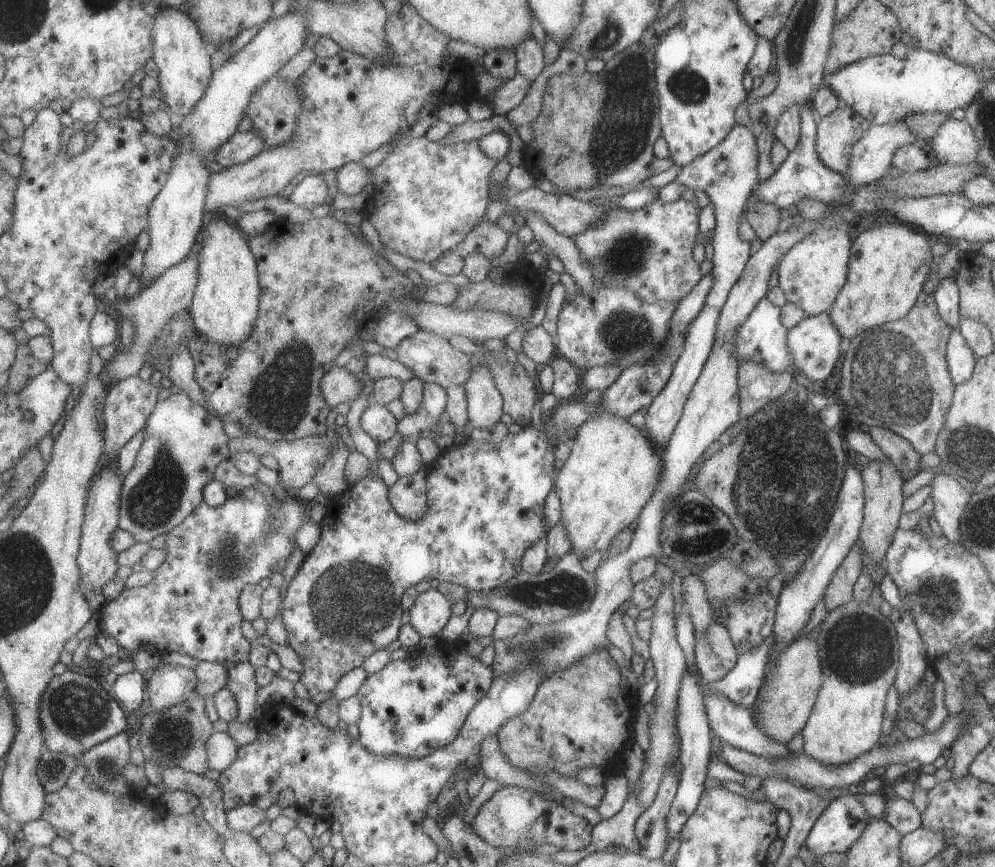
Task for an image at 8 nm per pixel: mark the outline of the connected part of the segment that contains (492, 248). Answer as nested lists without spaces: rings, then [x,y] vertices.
[[[488,216],[482,220],[478,228],[474,228],[472,234],[466,238],[456,252],[464,257],[473,254],[486,254],[490,260],[500,257],[509,246],[511,232],[502,229],[498,222],[490,222]]]

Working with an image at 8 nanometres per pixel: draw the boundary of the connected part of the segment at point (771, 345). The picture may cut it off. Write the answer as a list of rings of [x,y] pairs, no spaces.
[[[767,297],[762,298],[756,304],[756,308],[752,310],[750,316],[746,318],[746,322],[736,332],[736,340],[734,340],[736,360],[740,363],[756,362],[756,364],[764,364],[774,374],[790,372],[793,376],[797,376],[794,358],[788,350],[788,340],[786,340],[788,329],[782,324],[780,316],[781,308],[770,302]]]

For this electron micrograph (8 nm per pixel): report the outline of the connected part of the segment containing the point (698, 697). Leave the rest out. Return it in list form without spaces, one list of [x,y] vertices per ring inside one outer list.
[[[686,662],[686,674],[682,676],[682,682],[678,690],[678,717],[677,728],[680,733],[680,756],[682,763],[682,774],[680,774],[679,786],[674,797],[670,814],[668,814],[668,841],[674,838],[675,834],[681,832],[684,824],[694,810],[698,806],[699,800],[704,792],[704,782],[708,778],[708,764],[710,764],[710,739],[713,737],[710,726],[708,724],[708,716],[706,716],[706,708],[704,708],[704,696],[702,696],[702,688],[700,688],[700,678],[688,670],[688,662]]]

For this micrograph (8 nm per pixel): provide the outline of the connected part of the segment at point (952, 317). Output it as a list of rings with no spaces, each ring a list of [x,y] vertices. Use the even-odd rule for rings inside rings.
[[[944,278],[940,280],[934,290],[934,300],[938,304],[938,314],[951,329],[959,328],[962,320],[959,305],[959,288],[955,279]]]

